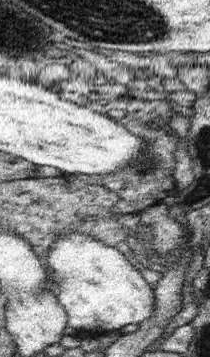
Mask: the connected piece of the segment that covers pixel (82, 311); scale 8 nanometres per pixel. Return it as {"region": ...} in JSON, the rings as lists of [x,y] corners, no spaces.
{"region":[[[82,231],[66,233],[58,239],[51,250],[49,263],[55,273],[54,284],[57,286],[60,300],[69,311],[69,327],[77,330],[93,331],[116,331],[126,332],[132,328],[139,327],[145,320],[150,320],[157,315],[158,294],[156,285],[151,284],[144,278],[138,266],[126,257],[120,248],[100,240]]]}

